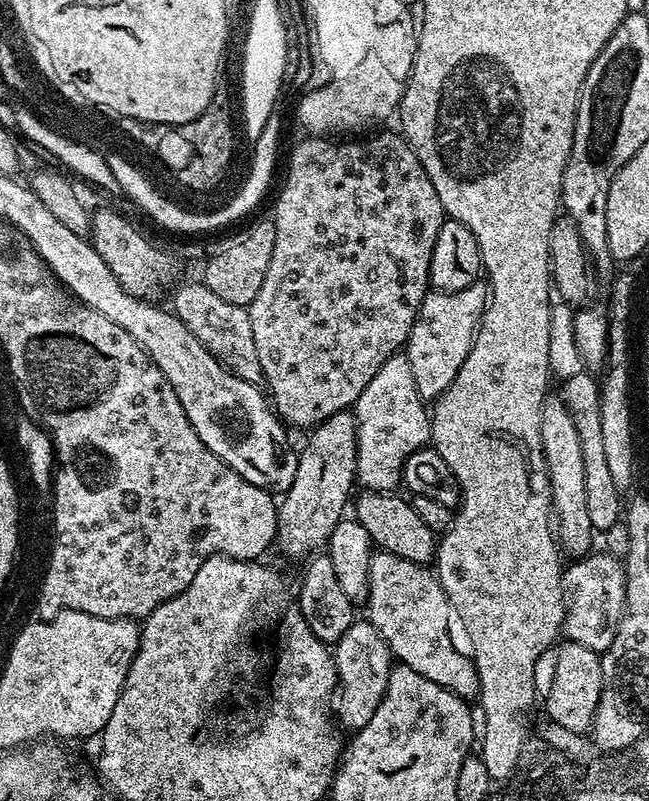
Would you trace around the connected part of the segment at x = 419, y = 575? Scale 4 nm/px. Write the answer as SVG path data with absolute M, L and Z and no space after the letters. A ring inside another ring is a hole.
M379 550L372 554L372 586L368 590L366 601L368 623L382 634L388 648L399 663L410 666L410 670L418 670L422 678L430 678L430 682L438 682L446 690L465 698L472 698L479 693L480 679L476 673L476 664L472 660L472 643L470 634L466 634L464 620L454 610L446 590L431 567L406 562L406 558L398 558L398 554L390 554Z

